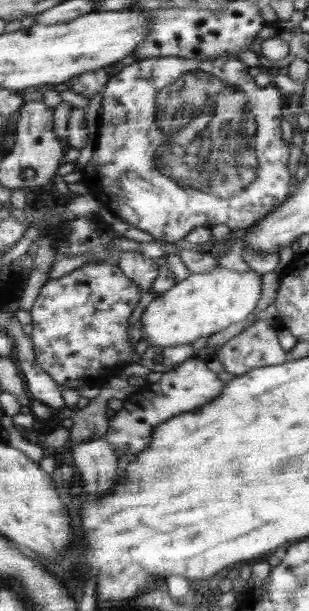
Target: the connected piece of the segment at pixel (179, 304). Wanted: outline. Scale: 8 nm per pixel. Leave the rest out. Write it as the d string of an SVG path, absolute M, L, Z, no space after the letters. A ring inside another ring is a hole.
M217 266L203 273L191 272L185 280L148 304L140 320L143 339L151 347L174 348L187 341L212 336L227 325L249 317L261 299L261 291L263 281L257 271L239 272Z

